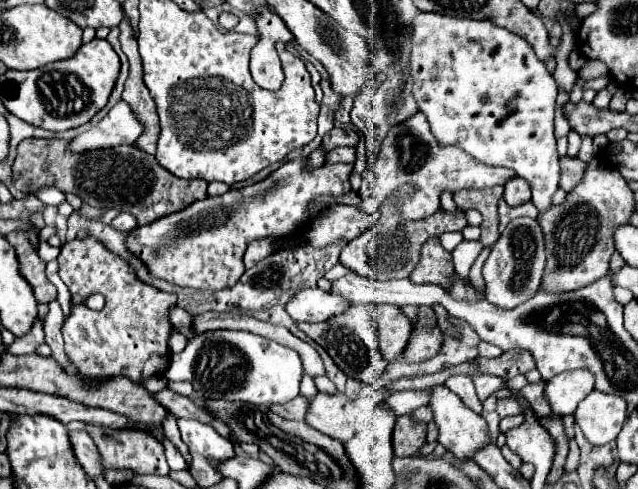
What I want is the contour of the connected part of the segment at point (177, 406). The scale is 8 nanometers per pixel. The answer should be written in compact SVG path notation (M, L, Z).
M163 389L159 393L155 393L155 399L167 407L175 417L183 417L183 419L197 419L201 423L207 423L211 427L217 429L217 433L221 437L225 437L227 441L233 441L233 433L231 429L227 429L227 425L223 425L223 421L219 421L217 417L213 417L211 413L207 413L205 409L199 409L197 405L193 405L193 401L189 397L177 395L171 389Z

